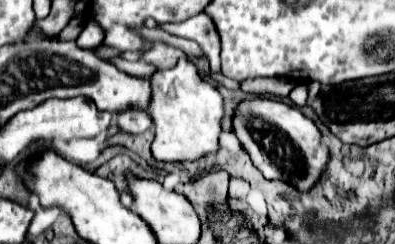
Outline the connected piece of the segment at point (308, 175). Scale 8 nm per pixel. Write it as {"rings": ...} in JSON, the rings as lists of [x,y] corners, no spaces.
{"rings":[[[270,98],[242,100],[234,108],[232,128],[236,138],[250,154],[252,164],[264,174],[264,178],[284,180],[296,186],[300,192],[310,190],[318,182],[330,160],[330,152],[320,146],[320,132],[316,124],[306,118],[296,106],[284,102]]]}

